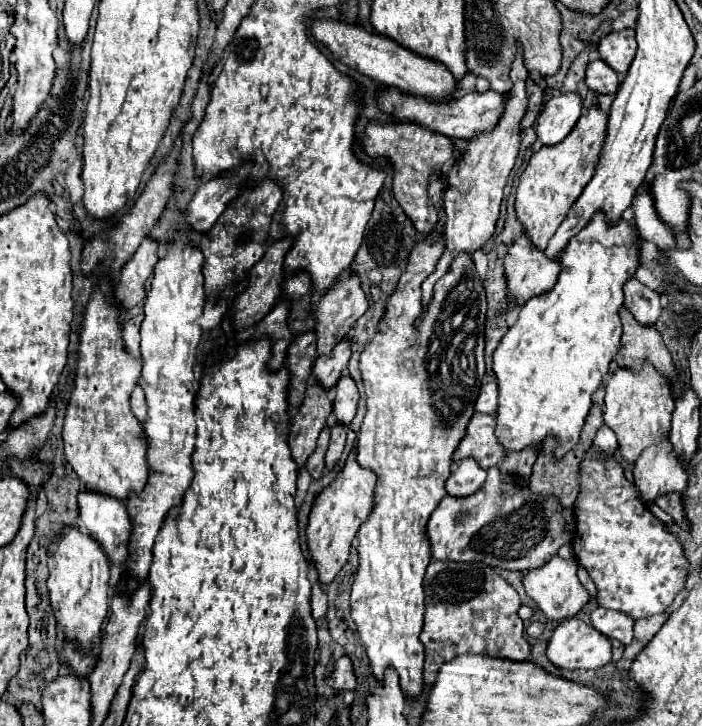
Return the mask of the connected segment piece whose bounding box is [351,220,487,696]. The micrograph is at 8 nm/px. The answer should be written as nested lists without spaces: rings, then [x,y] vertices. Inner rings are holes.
[[[439,220],[433,228],[433,232],[429,232],[425,236],[425,240],[417,242],[415,248],[411,250],[409,254],[409,262],[407,262],[407,268],[403,272],[403,276],[399,278],[399,284],[397,288],[393,290],[393,294],[389,296],[387,304],[385,304],[385,312],[383,312],[383,318],[379,322],[379,330],[377,330],[377,336],[373,336],[369,340],[369,344],[363,348],[361,352],[361,360],[359,360],[359,370],[361,370],[361,376],[363,376],[363,384],[365,384],[365,394],[367,394],[367,414],[363,418],[363,424],[361,424],[361,430],[357,434],[357,462],[359,466],[363,468],[369,468],[377,474],[377,502],[375,502],[375,510],[371,512],[369,520],[359,528],[359,544],[357,544],[357,552],[359,552],[359,566],[357,566],[357,572],[355,572],[355,580],[353,580],[353,586],[351,586],[351,616],[357,624],[357,632],[365,644],[365,650],[367,650],[367,656],[369,656],[369,662],[371,662],[371,670],[377,678],[383,678],[383,672],[387,666],[393,666],[397,672],[399,672],[399,678],[401,678],[401,688],[407,696],[417,696],[421,692],[421,686],[423,686],[423,658],[425,658],[425,652],[423,652],[423,644],[419,642],[419,634],[421,634],[421,628],[423,628],[423,614],[425,614],[425,604],[423,604],[423,576],[425,576],[425,568],[427,564],[431,562],[431,548],[429,548],[429,542],[427,542],[427,536],[425,536],[425,526],[427,526],[427,520],[431,516],[431,512],[437,508],[437,504],[441,502],[441,498],[447,494],[445,492],[445,480],[449,478],[451,474],[451,456],[459,444],[459,440],[463,438],[465,434],[465,428],[467,428],[467,422],[469,418],[473,416],[473,404],[477,400],[477,394],[479,394],[479,388],[481,388],[481,380],[485,376],[485,360],[483,360],[483,350],[485,350],[485,310],[487,310],[487,300],[485,300],[485,290],[483,290],[483,284],[481,284],[481,278],[475,270],[475,264],[473,264],[473,258],[469,254],[459,254],[447,274],[435,284],[433,288],[433,298],[431,298],[431,304],[427,308],[427,312],[423,312],[423,306],[421,306],[421,282],[423,278],[427,278],[429,274],[433,274],[435,270],[435,264],[437,264],[437,258],[441,256],[443,252],[443,236],[441,236],[441,230],[443,230],[443,222]]]

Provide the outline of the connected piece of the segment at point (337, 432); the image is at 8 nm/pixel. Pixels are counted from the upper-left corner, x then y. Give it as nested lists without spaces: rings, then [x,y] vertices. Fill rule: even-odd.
[[[339,424],[331,426],[331,442],[329,442],[329,450],[325,454],[327,470],[333,470],[337,460],[341,458],[343,448],[345,448],[345,436],[347,436],[347,430],[343,426],[339,426]]]

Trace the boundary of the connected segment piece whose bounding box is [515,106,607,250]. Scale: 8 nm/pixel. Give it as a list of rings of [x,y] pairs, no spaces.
[[[591,106],[587,114],[585,112],[581,114],[581,120],[575,124],[575,128],[563,142],[549,148],[543,146],[531,156],[525,172],[519,178],[515,196],[515,214],[523,226],[525,236],[531,240],[535,248],[545,250],[549,238],[555,234],[555,230],[567,216],[569,208],[575,204],[583,188],[593,178],[599,160],[599,150],[605,140],[605,132],[607,132],[607,114],[601,112],[597,106]]]

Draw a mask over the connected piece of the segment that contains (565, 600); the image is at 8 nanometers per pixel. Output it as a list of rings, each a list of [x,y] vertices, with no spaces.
[[[553,556],[545,566],[529,570],[523,576],[523,586],[527,596],[537,604],[537,608],[549,618],[549,620],[565,620],[573,618],[587,602],[589,602],[589,592],[581,586],[577,580],[577,564],[575,560],[563,560],[559,556]]]

